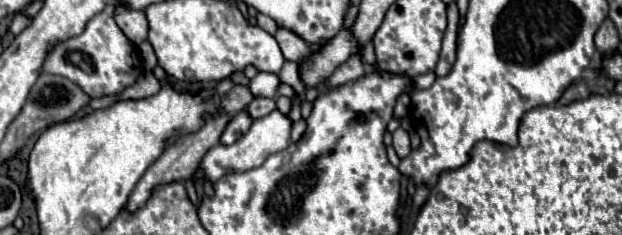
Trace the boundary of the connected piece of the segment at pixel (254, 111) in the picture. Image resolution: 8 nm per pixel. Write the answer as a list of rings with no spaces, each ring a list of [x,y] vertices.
[[[255,97],[249,105],[247,105],[247,113],[251,119],[261,119],[267,113],[271,113],[271,109],[275,109],[275,101],[267,99],[267,97]]]

